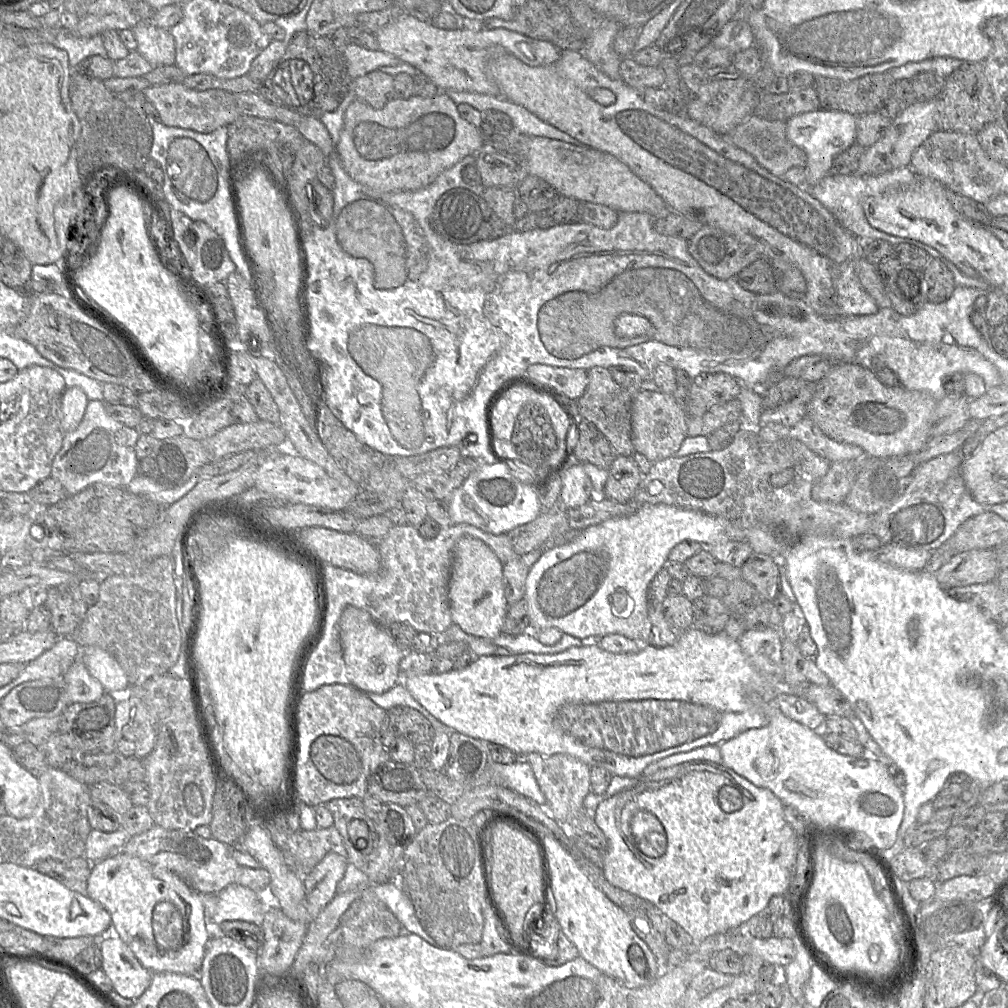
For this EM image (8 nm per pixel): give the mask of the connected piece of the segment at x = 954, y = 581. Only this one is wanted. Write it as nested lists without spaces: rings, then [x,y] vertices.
[[[976,549],[955,554],[935,573],[942,587],[994,581],[998,565],[995,549]]]

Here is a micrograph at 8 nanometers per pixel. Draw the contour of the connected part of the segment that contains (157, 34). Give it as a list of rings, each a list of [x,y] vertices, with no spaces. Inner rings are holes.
[[[140,20],[133,27],[133,33],[137,42],[136,51],[153,67],[175,64],[175,40],[170,29]]]

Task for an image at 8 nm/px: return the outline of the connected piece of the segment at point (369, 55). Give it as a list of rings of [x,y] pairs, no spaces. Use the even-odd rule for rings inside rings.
[[[353,43],[348,44],[343,50],[348,74],[356,79],[383,66],[396,66],[401,60],[393,54],[381,49],[369,50]]]

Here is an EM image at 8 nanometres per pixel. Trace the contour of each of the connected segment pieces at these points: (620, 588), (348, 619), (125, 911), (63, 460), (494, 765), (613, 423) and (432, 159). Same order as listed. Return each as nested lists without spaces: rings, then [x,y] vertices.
[[[642,504],[635,514],[627,517],[609,519],[600,524],[589,526],[583,529],[580,535],[572,542],[543,550],[541,557],[530,568],[526,578],[526,589],[524,594],[524,598],[528,603],[530,630],[540,631],[546,628],[557,628],[565,634],[581,639],[584,643],[597,643],[597,640],[609,634],[620,634],[630,639],[640,640],[643,636],[643,629],[648,621],[648,586],[656,574],[665,568],[668,563],[668,555],[670,551],[683,541],[700,542],[707,548],[720,541],[728,540],[745,540],[745,534],[738,524],[724,517],[709,515],[694,510],[682,509],[667,504]]]
[[[354,606],[346,607],[339,620],[339,634],[350,683],[365,693],[381,694],[402,682],[399,668],[405,654],[388,633],[368,612]]]
[[[123,852],[92,863],[87,895],[102,905],[111,916],[111,932],[133,951],[140,963],[152,973],[172,972],[198,976],[207,942],[212,937],[211,921],[206,920],[204,906],[197,892],[177,875]]]
[[[89,400],[78,427],[64,434],[62,447],[52,463],[51,476],[64,486],[68,496],[78,494],[95,483],[126,488],[137,474],[135,446],[139,437],[137,429],[108,415],[104,401]]]
[[[489,757],[488,770],[493,774],[493,783],[506,786],[533,802],[546,807],[546,798],[535,778],[531,765],[525,757],[510,764],[494,762]]]
[[[604,367],[588,370],[588,386],[577,400],[580,420],[593,424],[608,440],[616,456],[629,457],[635,452],[632,443],[632,404],[633,396],[620,386]]]
[[[445,93],[431,98],[413,95],[407,99],[395,98],[381,109],[375,109],[360,99],[347,107],[344,123],[335,152],[344,170],[356,182],[379,192],[399,193],[415,191],[428,186],[446,169],[464,157],[477,154],[483,148],[480,129],[463,119],[457,104]]]

